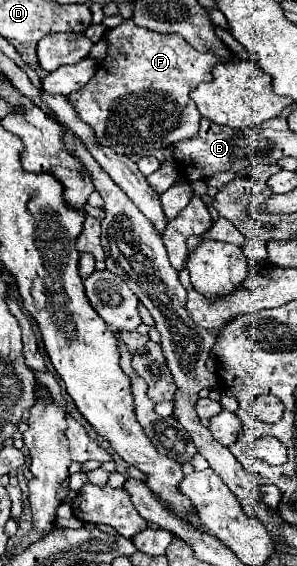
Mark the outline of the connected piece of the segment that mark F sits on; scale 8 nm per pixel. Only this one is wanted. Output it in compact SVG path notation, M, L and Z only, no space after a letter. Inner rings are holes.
M126 20L118 28L108 30L108 56L102 62L98 62L92 80L78 92L68 96L68 102L74 106L78 118L94 130L98 144L112 148L116 154L144 154L148 150L166 148L180 140L192 138L198 132L200 114L194 102L190 102L188 94L200 82L208 82L212 78L210 68L214 68L214 64L218 62L218 56L210 52L200 54L194 48L190 48L188 42L182 42L174 34L164 36L136 26L134 20Z

